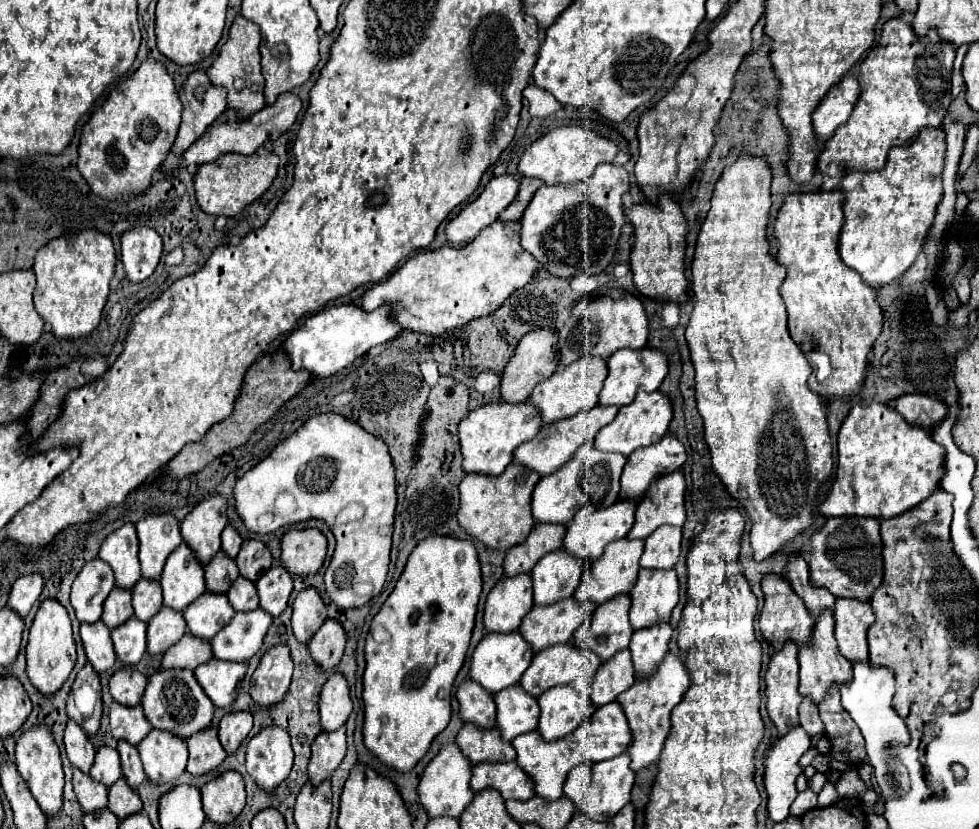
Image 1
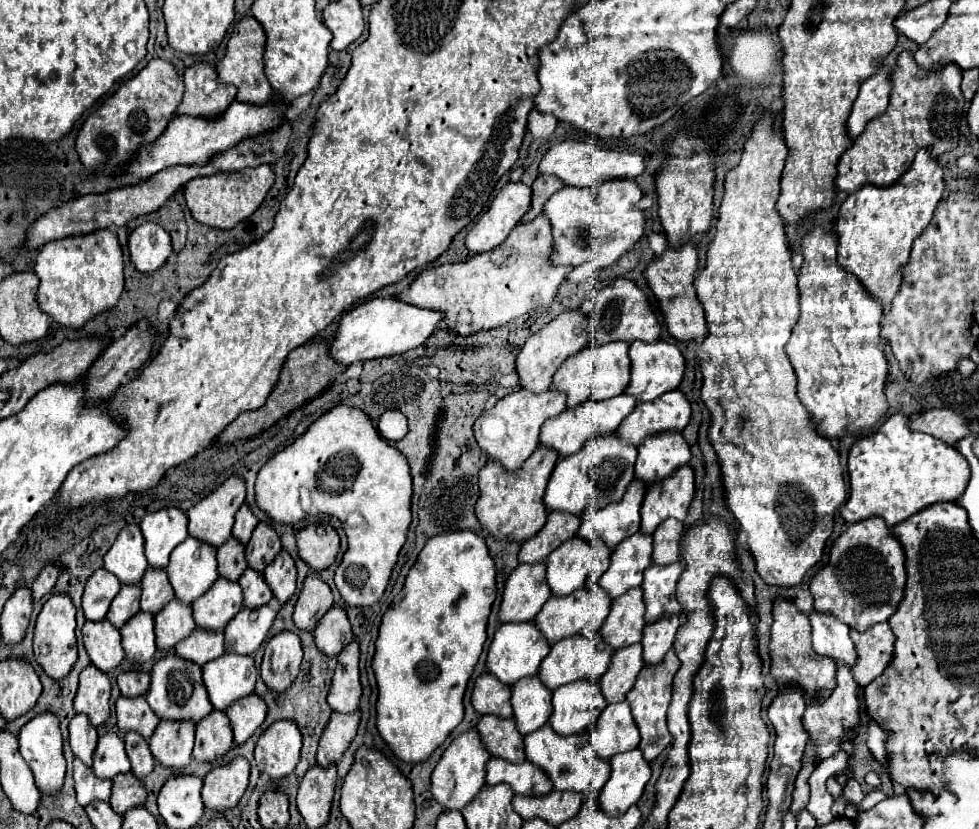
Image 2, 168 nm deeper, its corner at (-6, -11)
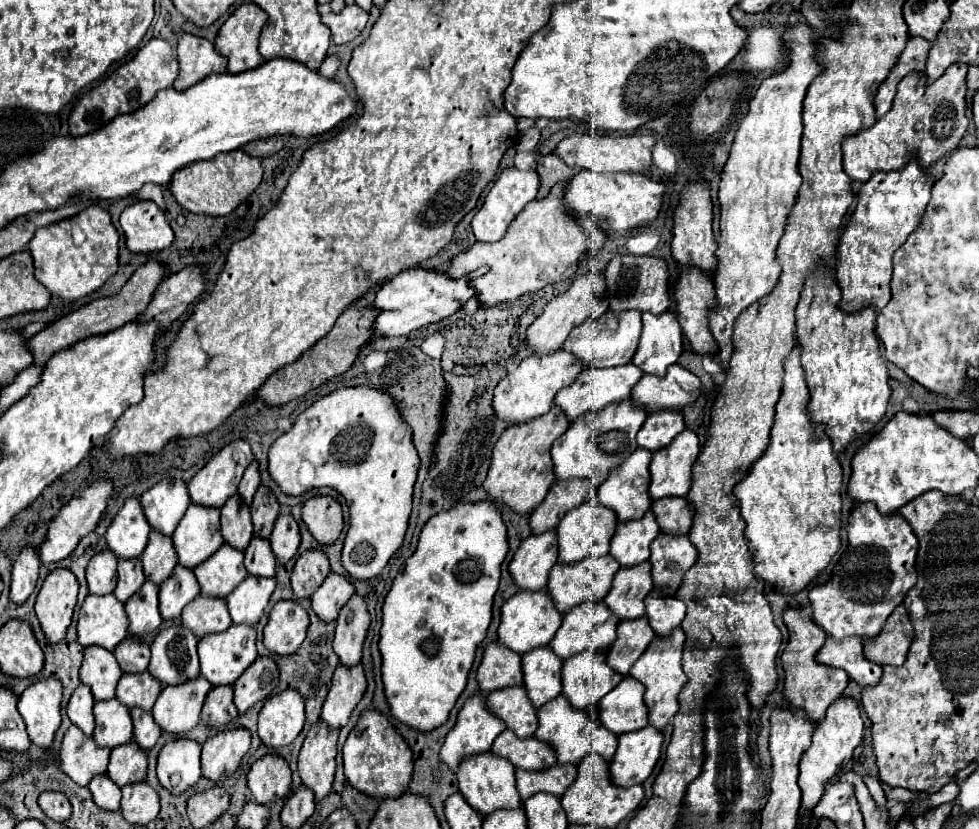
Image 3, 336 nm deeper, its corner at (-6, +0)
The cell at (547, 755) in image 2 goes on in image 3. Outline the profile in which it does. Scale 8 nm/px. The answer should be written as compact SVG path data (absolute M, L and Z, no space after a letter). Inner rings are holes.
M559 694L557 698L545 702L539 710L539 728L535 730L535 738L545 740L553 746L553 750L557 752L557 760L561 764L579 764L581 758L585 758L585 754L589 752L599 752L605 760L611 760L615 750L617 750L617 734L609 732L605 726L601 726L597 712L597 705L590 705L586 710L573 708L567 698L563 694Z

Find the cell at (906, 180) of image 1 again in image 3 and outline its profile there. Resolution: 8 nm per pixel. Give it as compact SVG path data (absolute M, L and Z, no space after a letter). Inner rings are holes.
M911 160L897 172L875 172L871 180L863 184L857 208L851 214L839 242L835 276L843 294L839 302L843 312L859 312L865 306L873 306L879 312L889 302L893 252L921 224L925 206L931 198L931 188L933 178L919 168L917 160Z

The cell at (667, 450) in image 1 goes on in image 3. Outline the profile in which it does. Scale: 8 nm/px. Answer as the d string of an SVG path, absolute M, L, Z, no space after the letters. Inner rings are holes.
M661 410L647 416L641 430L637 432L637 442L641 448L657 452L659 448L667 446L681 430L685 430L683 414L679 410Z

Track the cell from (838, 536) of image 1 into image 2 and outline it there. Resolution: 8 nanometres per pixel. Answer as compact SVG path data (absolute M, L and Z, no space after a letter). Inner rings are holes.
M871 517L859 523L851 523L845 533L841 533L839 539L835 539L827 565L815 573L811 579L811 595L815 599L815 609L819 613L831 613L839 617L845 625L865 631L869 625L887 621L893 615L893 609L903 597L905 587L905 555L901 549L901 543L893 533L887 529L885 521L881 517Z

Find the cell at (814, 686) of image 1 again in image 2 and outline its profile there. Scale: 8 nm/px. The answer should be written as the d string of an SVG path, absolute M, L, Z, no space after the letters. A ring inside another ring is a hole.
M839 665L835 675L835 689L827 697L813 697L807 703L807 709L803 713L803 725L809 731L811 739L817 741L819 749L819 761L825 757L831 757L841 749L841 743L847 741L847 731L859 723L859 699L857 699L857 683L853 681L849 667Z

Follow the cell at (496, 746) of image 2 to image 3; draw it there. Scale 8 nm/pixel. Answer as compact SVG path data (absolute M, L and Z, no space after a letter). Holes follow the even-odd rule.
M523 686L489 692L487 706L521 738L529 738L537 730L537 710L525 696Z

